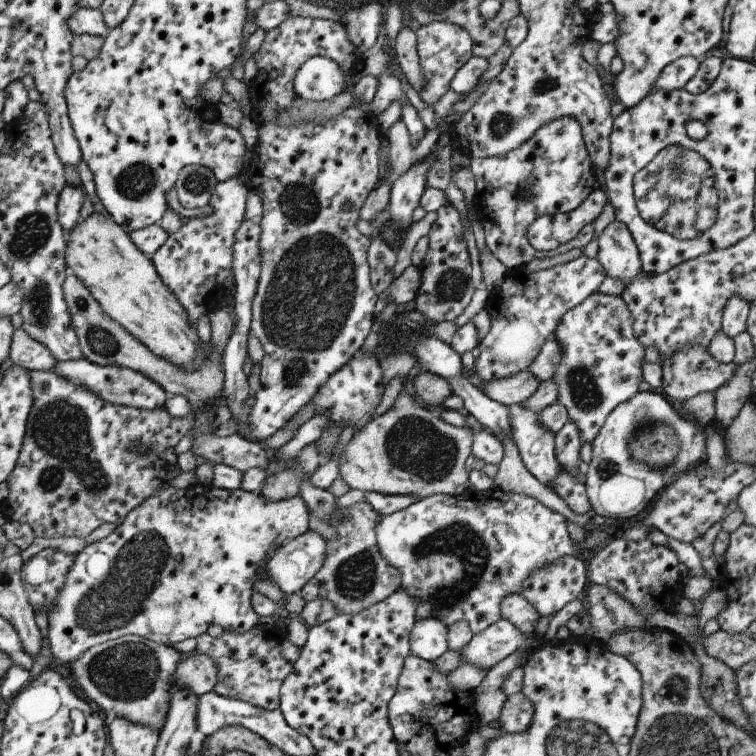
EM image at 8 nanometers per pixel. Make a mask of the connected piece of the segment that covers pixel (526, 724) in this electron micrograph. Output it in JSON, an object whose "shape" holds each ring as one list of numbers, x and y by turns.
{"shape":[[519,692,506,698,497,722,502,731,508,734,520,734,530,728,533,718,531,702]]}

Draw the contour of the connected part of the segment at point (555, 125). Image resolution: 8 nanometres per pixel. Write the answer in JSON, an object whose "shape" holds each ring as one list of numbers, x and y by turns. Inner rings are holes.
{"shape":[[567,116,543,124,526,142,505,155,483,159,465,156,460,164,473,174,476,183,474,206,485,234,485,247,505,268,519,268,532,259,545,258,545,252,535,252,529,245,527,228,541,216,571,213,597,189,580,125],[525,191,530,192,529,197,524,196]]}

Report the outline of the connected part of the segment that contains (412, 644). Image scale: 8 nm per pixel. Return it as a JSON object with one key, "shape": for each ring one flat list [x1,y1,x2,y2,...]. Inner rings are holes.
{"shape":[[425,618,414,622,408,635,410,654,420,660,431,662,445,651,447,627,438,619]]}

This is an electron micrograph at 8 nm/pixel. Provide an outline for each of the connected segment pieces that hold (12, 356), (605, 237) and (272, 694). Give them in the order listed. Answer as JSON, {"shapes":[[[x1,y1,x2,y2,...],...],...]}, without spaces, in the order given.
{"shapes":[[[15,329,12,333,8,358,13,365,27,371,50,372,57,362,45,346,29,338,22,329]],[[614,220,595,237,598,241,595,258,607,277,629,282,642,274,638,251,621,222]],[[258,624,244,634,223,631,218,638,212,638,202,633,195,640,194,652,206,655,215,664,217,681,213,693,267,711,278,709,280,687,300,656,300,648,287,640,283,628]]]}

